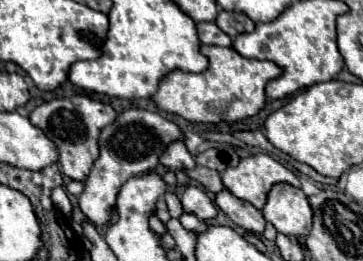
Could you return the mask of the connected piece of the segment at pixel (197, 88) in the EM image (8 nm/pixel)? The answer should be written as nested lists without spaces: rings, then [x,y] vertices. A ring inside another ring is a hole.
[[[208,46],[200,48],[204,56],[208,56],[210,66],[206,72],[200,74],[186,74],[182,70],[174,70],[168,74],[154,96],[154,102],[160,110],[178,114],[188,122],[202,122],[202,124],[218,124],[222,122],[236,122],[250,116],[256,116],[266,102],[266,84],[282,74],[282,68],[270,60],[254,60],[244,58],[234,48],[222,46]]]

